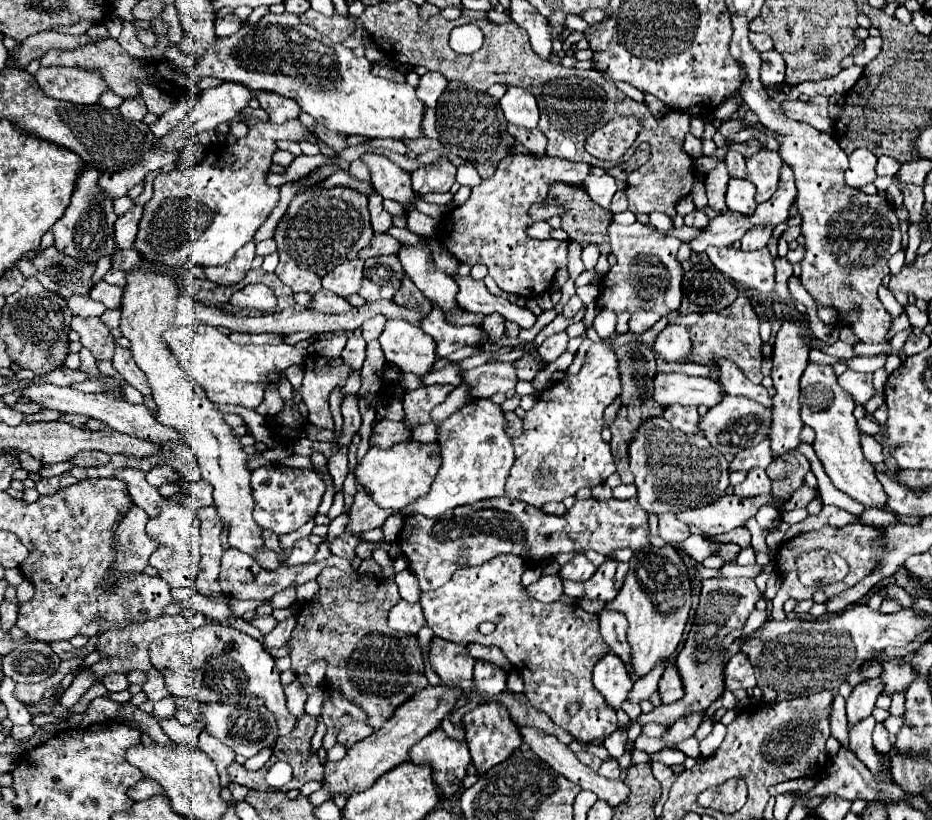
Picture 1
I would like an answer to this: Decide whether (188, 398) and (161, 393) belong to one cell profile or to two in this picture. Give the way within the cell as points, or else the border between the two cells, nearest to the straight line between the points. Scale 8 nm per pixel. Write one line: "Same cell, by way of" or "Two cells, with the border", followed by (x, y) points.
Same cell, by way of (174, 397)

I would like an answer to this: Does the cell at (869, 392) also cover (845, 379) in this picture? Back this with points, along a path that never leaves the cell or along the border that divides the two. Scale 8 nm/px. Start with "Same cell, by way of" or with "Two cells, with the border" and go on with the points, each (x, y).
Same cell, by way of (857, 385)

